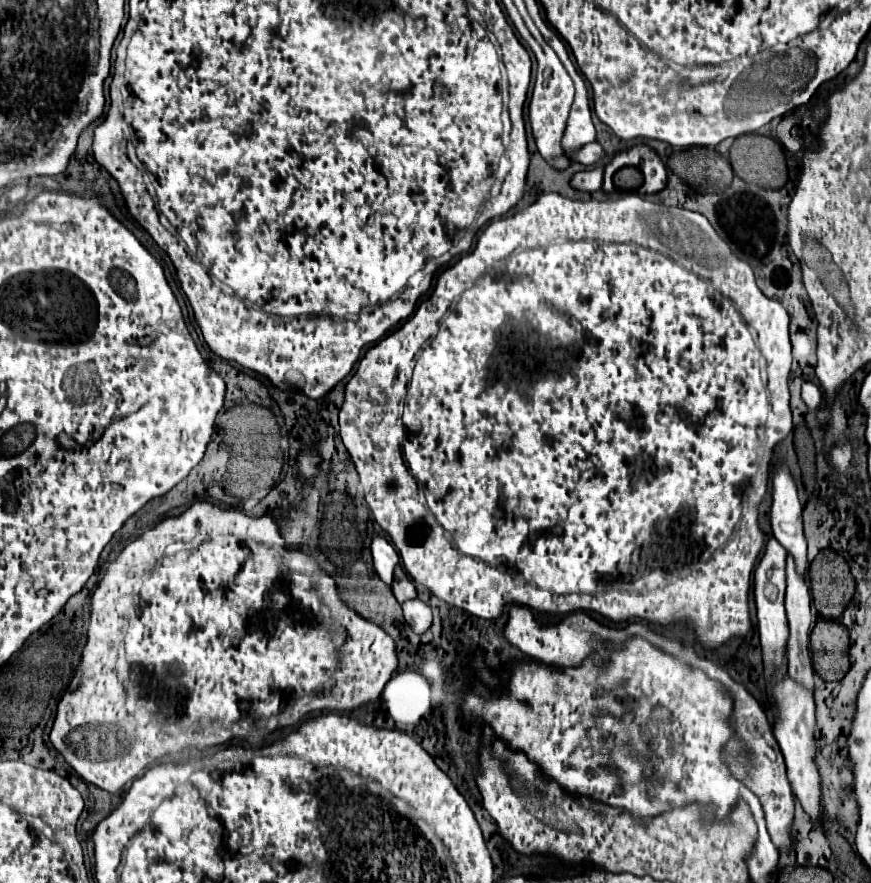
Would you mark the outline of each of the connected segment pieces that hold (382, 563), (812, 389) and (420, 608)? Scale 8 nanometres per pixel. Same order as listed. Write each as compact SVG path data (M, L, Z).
M375 537L371 543L371 551L373 551L373 563L375 563L375 571L379 575L379 579L387 585L393 583L395 577L395 567L399 563L399 555L393 549L393 545L389 541L385 541L383 537Z
M803 383L803 389L801 389L801 397L805 401L805 405L809 407L809 413L815 413L819 407L821 407L822 393L817 385L814 383Z
M411 599L403 603L403 615L405 615L407 625L417 635L423 635L431 627L431 607L419 599Z

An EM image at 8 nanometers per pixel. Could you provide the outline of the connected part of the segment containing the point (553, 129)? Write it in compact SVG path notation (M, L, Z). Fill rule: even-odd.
M535 35L527 37L525 41L529 43L529 47L533 49L533 53L537 57L537 79L535 79L533 97L529 103L529 121L531 121L531 129L533 129L533 137L535 137L539 153L543 155L545 161L553 161L553 159L565 155L565 151L561 147L561 137L565 133L569 109L573 103L573 93L575 93L573 81L549 45L547 45L547 49L541 47L541 43L535 39Z

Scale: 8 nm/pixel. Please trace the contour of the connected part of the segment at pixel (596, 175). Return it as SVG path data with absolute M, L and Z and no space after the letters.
M593 167L593 169L585 169L583 173L575 173L571 179L571 187L577 191L593 193L593 191L601 189L601 181L603 181L603 169Z

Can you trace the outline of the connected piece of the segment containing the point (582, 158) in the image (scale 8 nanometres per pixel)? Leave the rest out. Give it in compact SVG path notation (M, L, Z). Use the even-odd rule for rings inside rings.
M589 143L585 145L583 149L579 149L579 153L575 153L575 159L581 163L581 165L595 165L599 163L601 159L605 157L605 151L599 143Z

